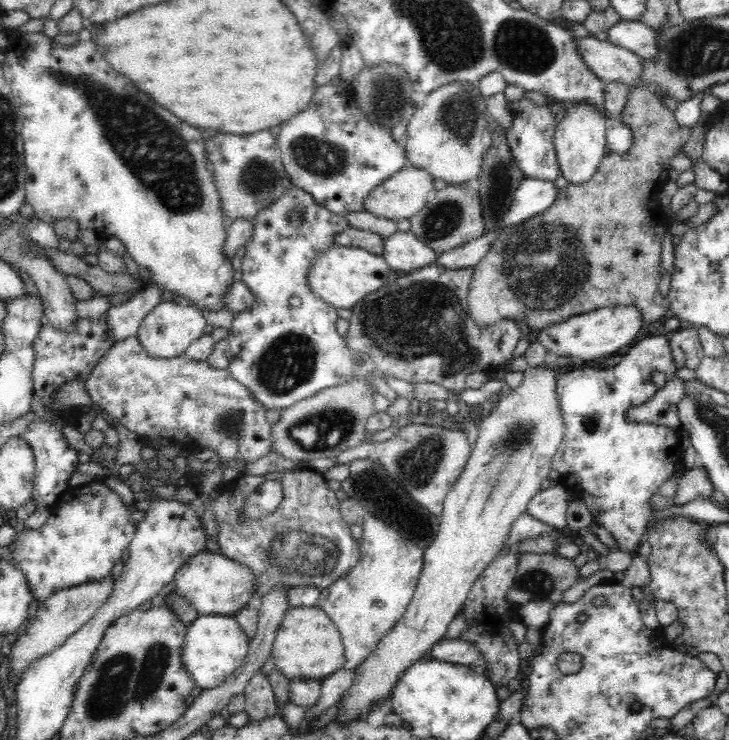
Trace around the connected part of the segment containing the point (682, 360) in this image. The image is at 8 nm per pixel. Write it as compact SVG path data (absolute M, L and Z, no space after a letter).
M692 327L678 328L669 340L669 346L677 368L695 369L705 357L698 331Z

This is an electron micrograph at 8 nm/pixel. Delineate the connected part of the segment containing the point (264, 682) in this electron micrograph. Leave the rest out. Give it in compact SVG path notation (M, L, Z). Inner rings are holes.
M261 670L248 682L242 694L245 696L245 711L249 721L279 714L270 682Z

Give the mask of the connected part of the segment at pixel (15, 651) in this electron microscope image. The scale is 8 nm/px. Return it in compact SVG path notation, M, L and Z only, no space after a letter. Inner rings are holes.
M108 577L100 582L86 583L83 585L71 586L70 588L62 588L62 590L54 590L54 592L42 602L42 605L38 603L39 606L36 615L33 620L28 622L26 632L14 642L14 648L8 650L8 656L10 656L10 678L18 679L17 683L15 683L15 687L18 686L18 682L22 680L24 672L30 668L30 665L36 664L38 660L42 660L46 654L58 650L60 646L64 645L64 642L66 642L68 638L72 637L72 634L75 634L78 629L82 628L84 624L87 624L93 618L95 612L104 605L106 600L108 600L112 592L112 586L112 578Z

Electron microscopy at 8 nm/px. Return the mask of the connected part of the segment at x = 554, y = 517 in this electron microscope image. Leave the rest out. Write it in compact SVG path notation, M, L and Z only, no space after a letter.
M561 482L552 484L534 495L528 503L527 513L536 520L541 520L556 529L562 529L567 526L568 493Z

